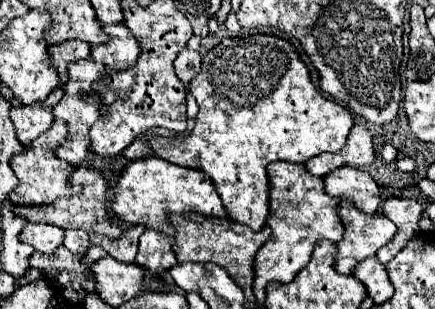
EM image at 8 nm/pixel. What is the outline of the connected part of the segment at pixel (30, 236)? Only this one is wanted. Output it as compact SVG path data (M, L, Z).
M27 224L19 234L19 240L43 254L53 254L63 244L63 230L53 228L51 224Z

